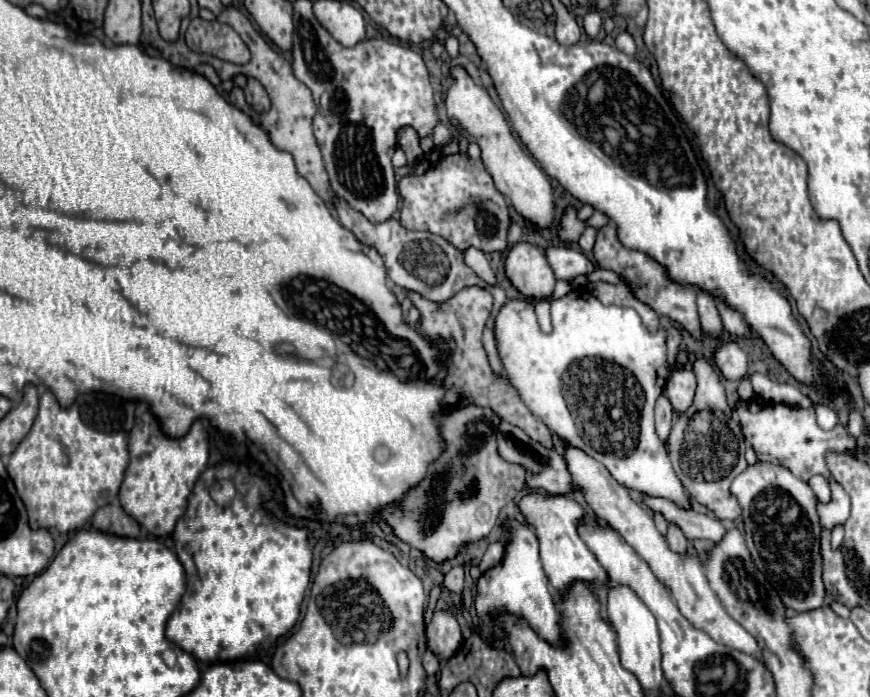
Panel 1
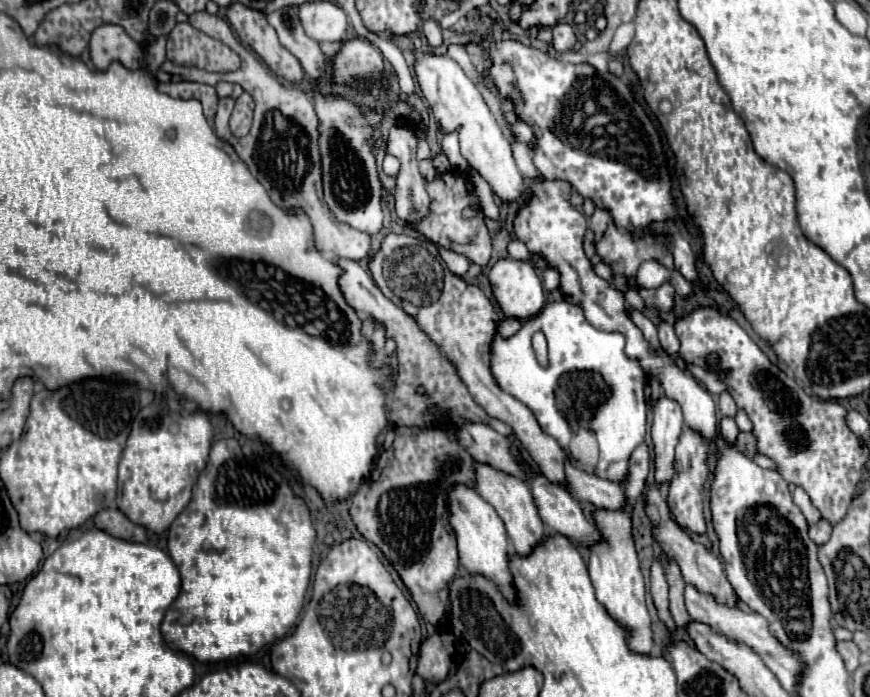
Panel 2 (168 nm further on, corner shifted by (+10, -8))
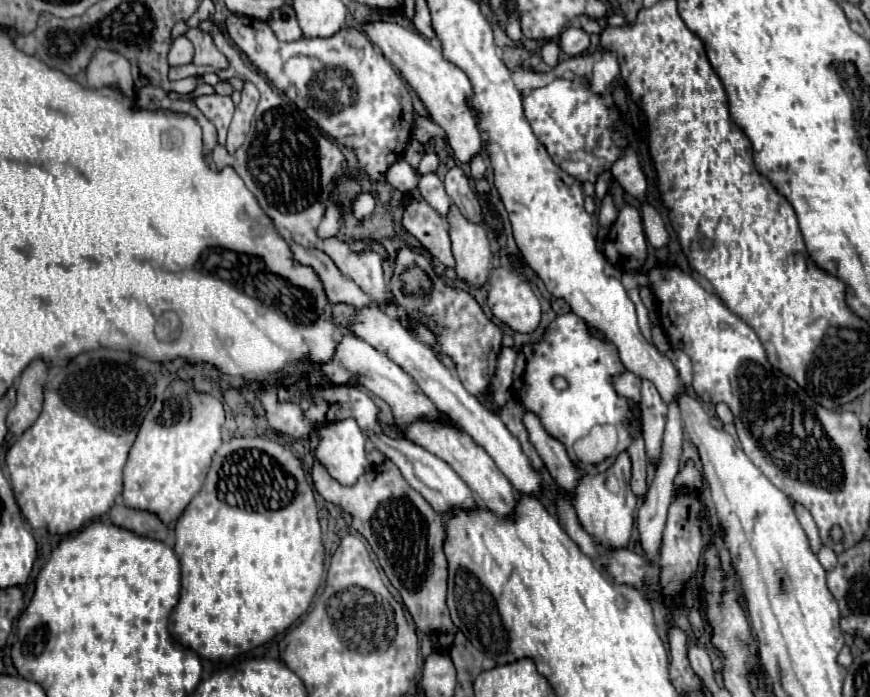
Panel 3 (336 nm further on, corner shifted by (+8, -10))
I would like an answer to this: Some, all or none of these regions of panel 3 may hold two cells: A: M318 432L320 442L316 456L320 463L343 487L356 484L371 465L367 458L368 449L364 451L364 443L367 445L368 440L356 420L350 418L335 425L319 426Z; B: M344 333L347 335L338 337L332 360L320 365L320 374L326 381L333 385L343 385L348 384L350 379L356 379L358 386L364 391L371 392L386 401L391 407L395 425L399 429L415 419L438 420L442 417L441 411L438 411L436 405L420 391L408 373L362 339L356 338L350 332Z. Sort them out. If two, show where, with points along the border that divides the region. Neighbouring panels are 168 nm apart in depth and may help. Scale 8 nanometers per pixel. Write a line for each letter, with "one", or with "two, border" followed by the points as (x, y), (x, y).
A: one
B: one

